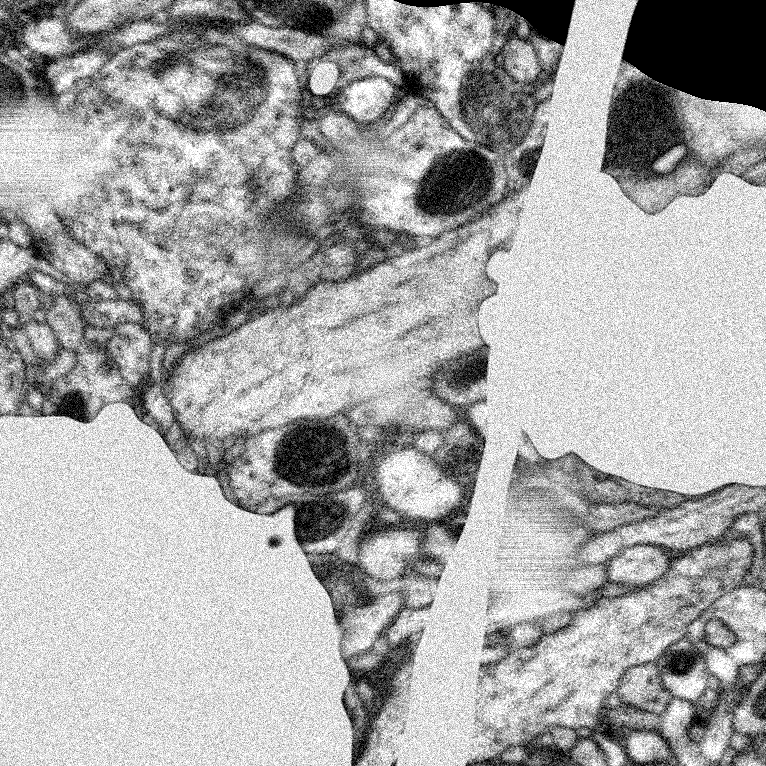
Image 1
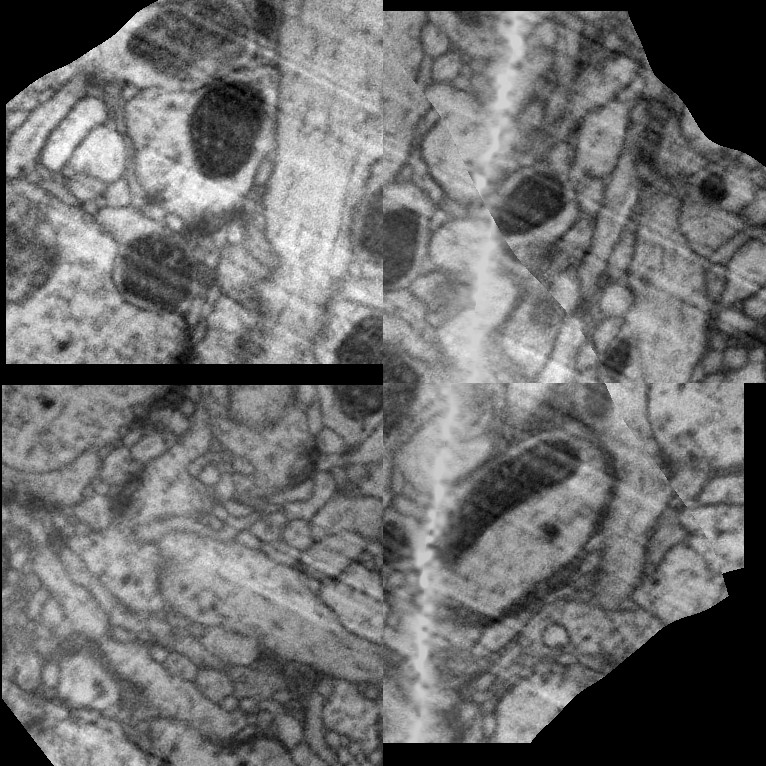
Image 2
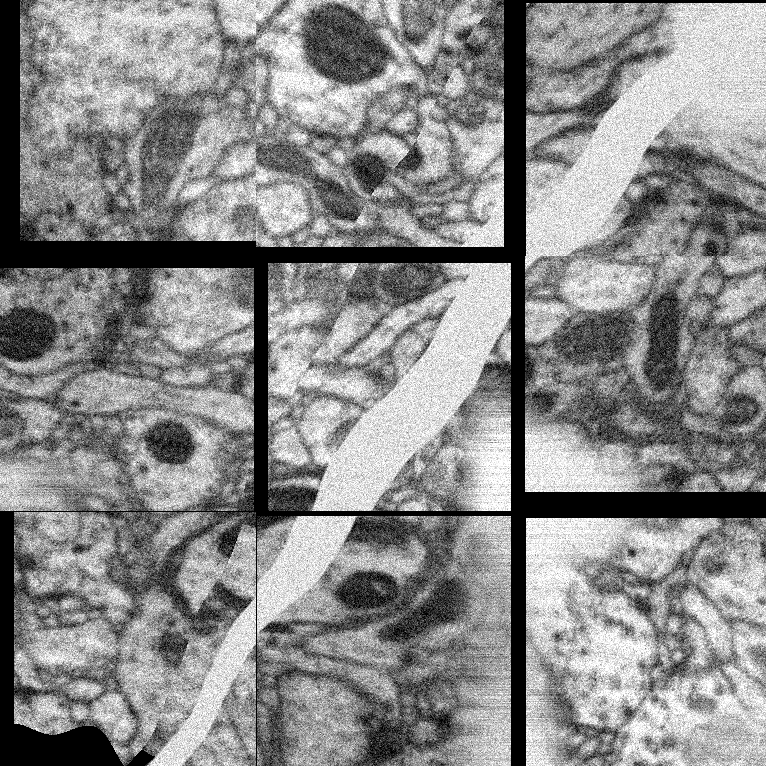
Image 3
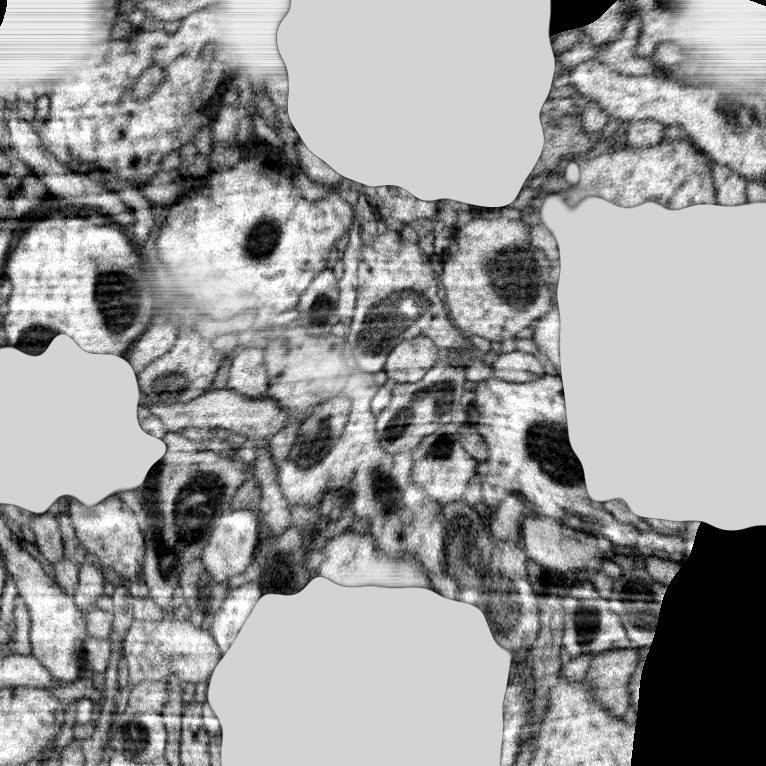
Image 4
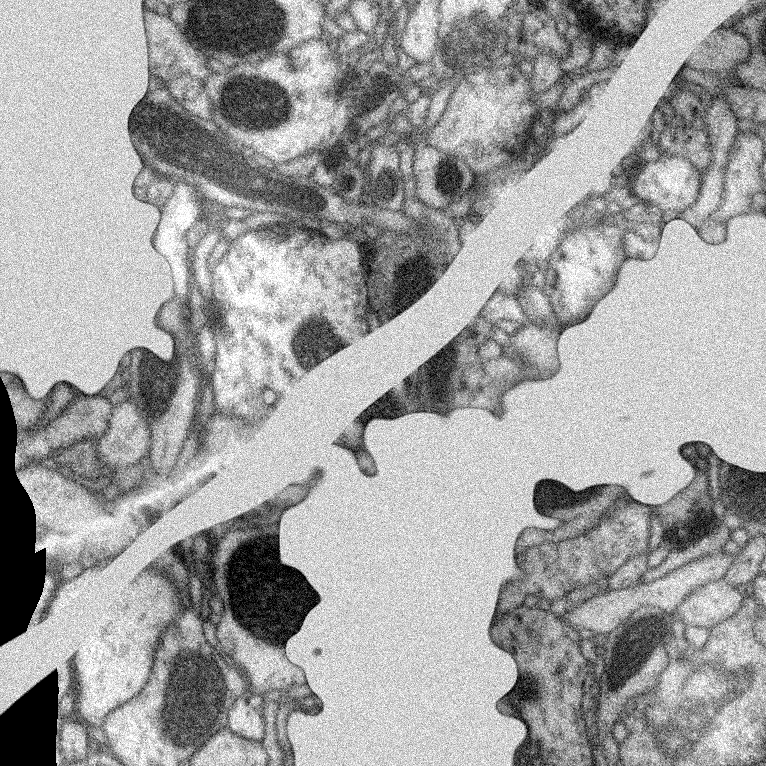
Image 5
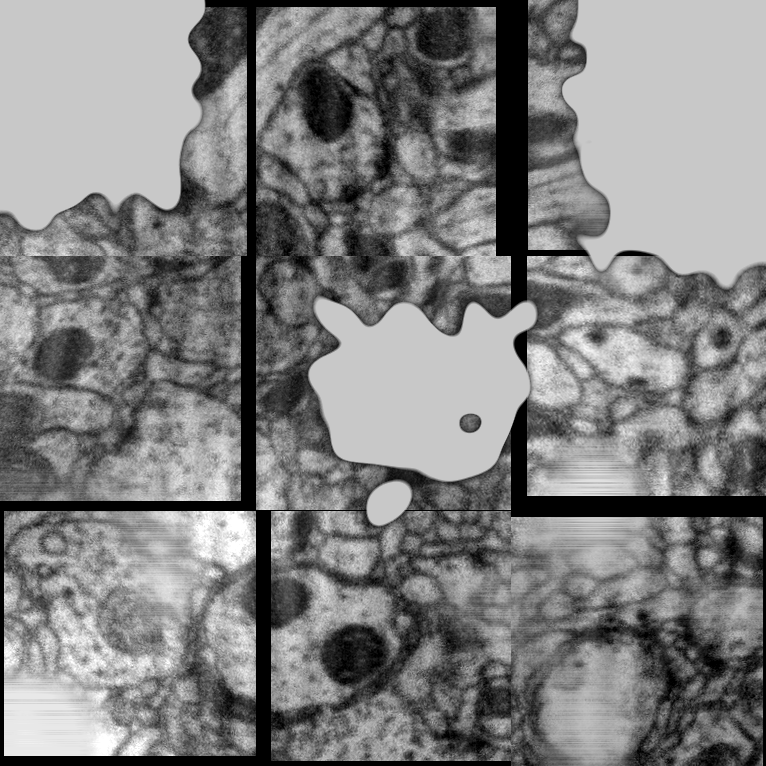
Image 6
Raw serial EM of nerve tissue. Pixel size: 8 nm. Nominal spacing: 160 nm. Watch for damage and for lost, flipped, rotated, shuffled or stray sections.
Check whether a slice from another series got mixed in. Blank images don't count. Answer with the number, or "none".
5

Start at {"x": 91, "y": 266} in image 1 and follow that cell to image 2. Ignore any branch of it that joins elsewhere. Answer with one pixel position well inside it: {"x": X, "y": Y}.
{"x": 65, "y": 486}

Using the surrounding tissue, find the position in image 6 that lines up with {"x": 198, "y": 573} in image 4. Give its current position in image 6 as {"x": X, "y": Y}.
{"x": 565, "y": 403}

